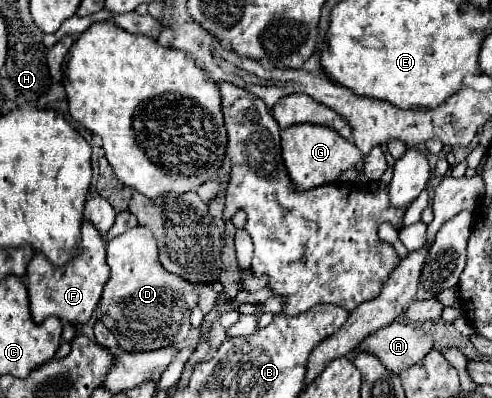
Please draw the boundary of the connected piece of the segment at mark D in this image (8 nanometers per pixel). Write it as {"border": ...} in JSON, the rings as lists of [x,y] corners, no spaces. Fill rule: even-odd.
{"border":[[[135,226],[107,242],[107,264],[111,278],[105,284],[99,312],[101,322],[115,334],[119,348],[127,352],[157,350],[187,338],[189,314],[197,304],[197,290],[161,266],[155,238],[147,228]]]}

